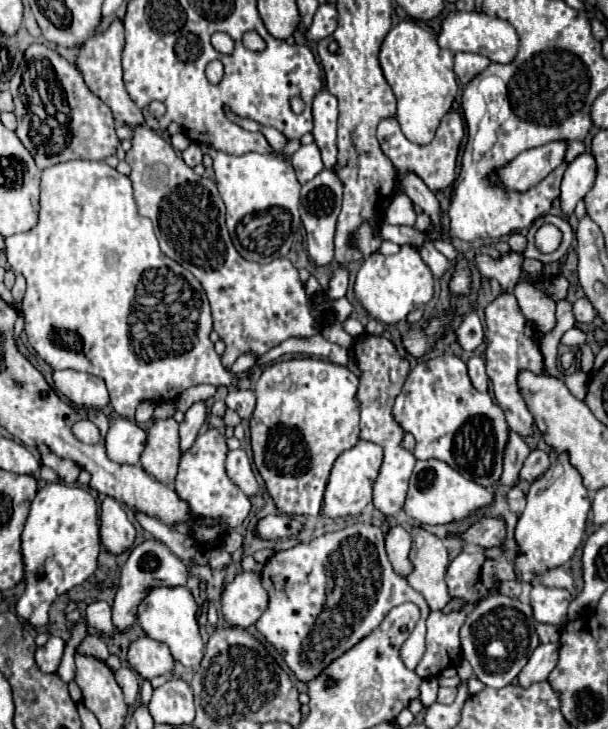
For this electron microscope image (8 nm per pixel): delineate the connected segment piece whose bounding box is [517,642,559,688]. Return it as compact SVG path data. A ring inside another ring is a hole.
M555 642L537 646L537 650L529 656L529 662L523 666L523 670L517 676L519 686L529 688L531 684L547 680L547 676L557 664L557 650L559 650L559 644Z

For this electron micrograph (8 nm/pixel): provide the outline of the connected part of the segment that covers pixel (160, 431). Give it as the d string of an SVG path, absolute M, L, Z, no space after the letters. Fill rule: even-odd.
M173 418L155 420L147 430L147 446L141 454L141 466L155 480L171 484L177 474L177 464L181 458L179 446L179 424Z

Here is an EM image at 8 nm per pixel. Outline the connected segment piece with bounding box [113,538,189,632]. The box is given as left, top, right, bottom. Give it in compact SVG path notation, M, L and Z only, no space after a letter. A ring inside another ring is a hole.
M149 538L141 544L137 544L135 548L131 548L129 558L125 562L125 566L121 568L121 582L115 594L115 602L113 602L113 624L119 632L125 632L133 626L133 620L137 618L137 606L145 596L147 588L153 586L181 586L187 582L189 570L185 566L185 562L181 558L177 558L163 542Z

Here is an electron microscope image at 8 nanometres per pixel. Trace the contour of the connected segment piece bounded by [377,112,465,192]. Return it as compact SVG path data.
M447 112L435 132L435 138L433 138L431 144L425 144L425 146L417 146L413 142L409 142L397 120L395 118L385 118L381 120L379 128L377 128L377 140L381 144L381 150L391 158L395 170L399 172L399 176L403 176L403 172L411 170L415 174L419 174L419 178L429 186L429 190L437 192L437 190L443 190L447 186L453 184L455 180L455 164L457 164L457 154L459 154L459 144L461 144L461 138L465 134L465 128L463 128L463 120L457 112Z

